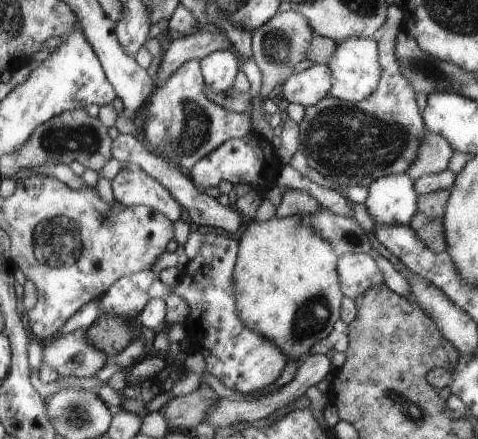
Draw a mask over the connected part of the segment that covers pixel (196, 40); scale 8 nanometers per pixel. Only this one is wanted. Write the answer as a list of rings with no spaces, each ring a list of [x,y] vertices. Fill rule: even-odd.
[[[202,29],[195,35],[184,35],[175,39],[161,57],[155,85],[161,86],[180,65],[190,60],[201,60],[217,50],[231,50],[231,42],[225,35],[209,33],[208,29]]]

